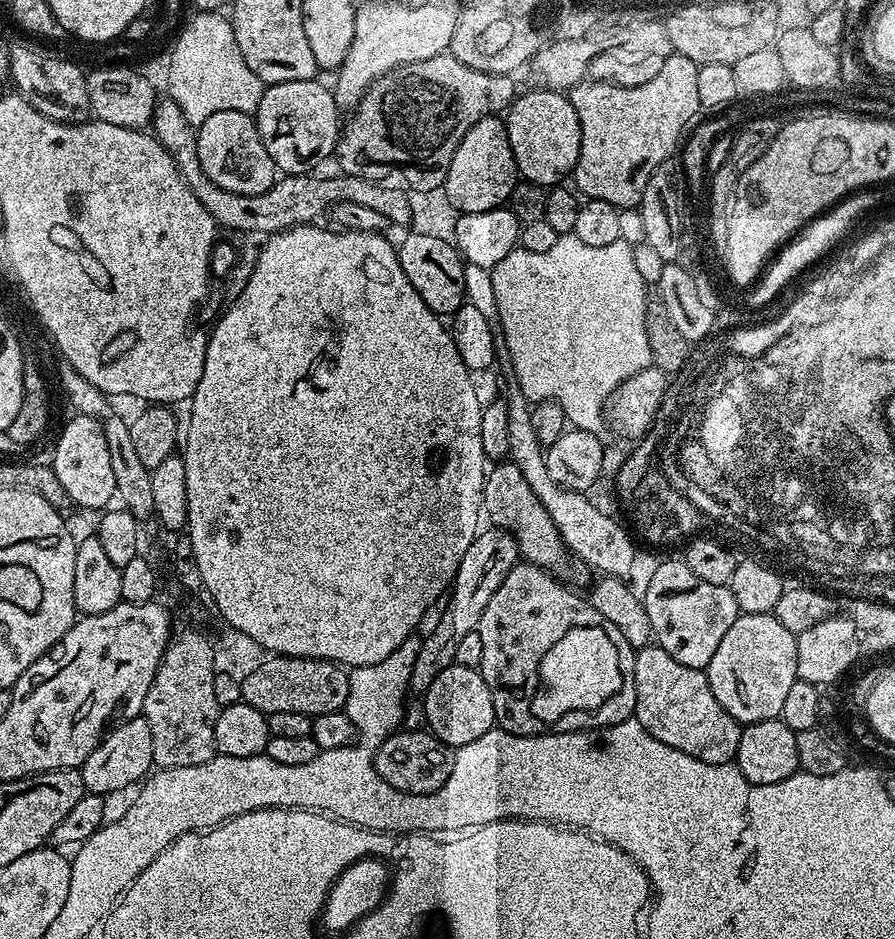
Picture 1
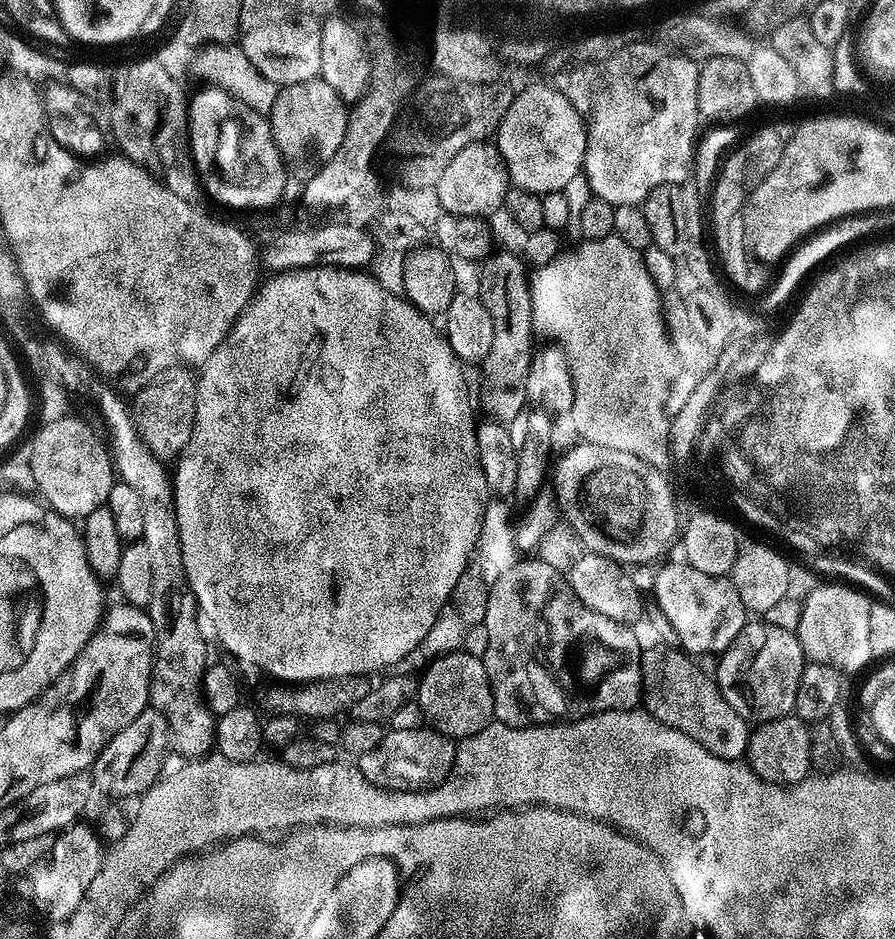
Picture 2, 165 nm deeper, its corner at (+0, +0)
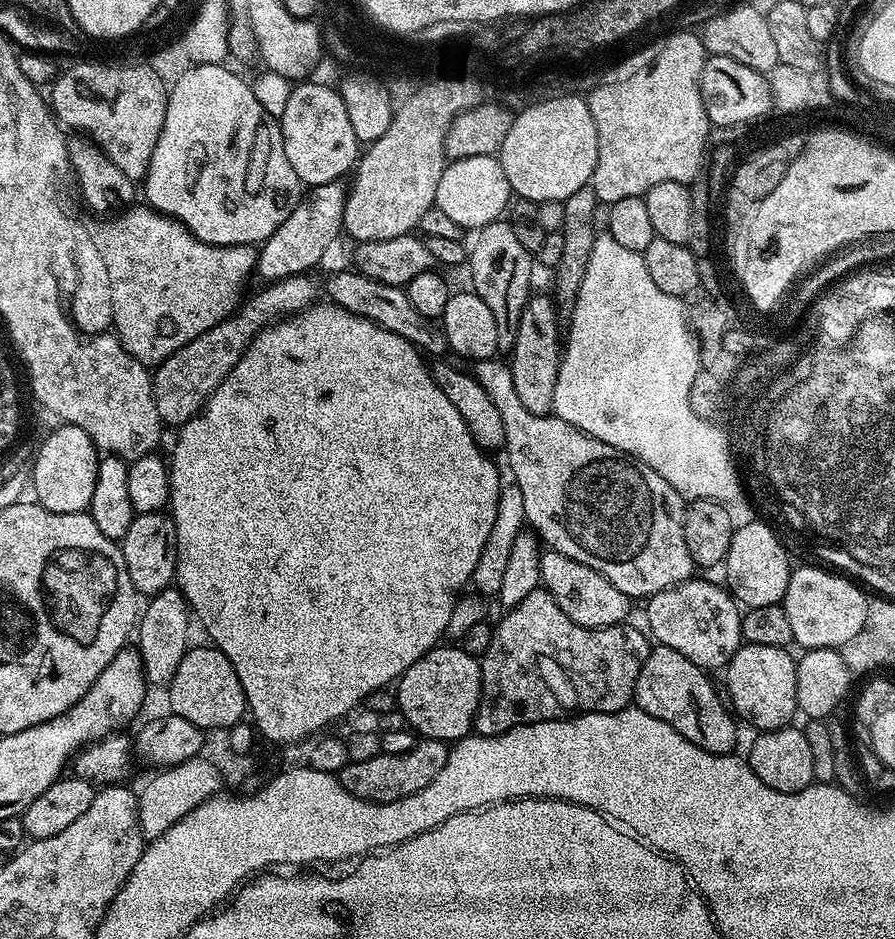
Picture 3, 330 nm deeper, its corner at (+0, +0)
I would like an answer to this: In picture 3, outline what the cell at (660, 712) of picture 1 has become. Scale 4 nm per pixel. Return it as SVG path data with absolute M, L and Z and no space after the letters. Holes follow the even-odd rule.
M653 647L638 674L634 704L646 714L666 722L666 726L674 726L674 730L678 730L682 738L694 742L694 746L723 756L735 749L732 747L736 744L737 721L722 696L720 701L708 676L711 675L705 669L690 662L690 658L678 654L678 650Z

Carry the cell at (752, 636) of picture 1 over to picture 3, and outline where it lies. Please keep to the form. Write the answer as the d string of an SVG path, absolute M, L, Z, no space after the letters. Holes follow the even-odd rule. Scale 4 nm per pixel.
M741 643L726 665L728 696L735 715L749 720L756 730L783 728L792 715L796 716L796 665L788 648Z

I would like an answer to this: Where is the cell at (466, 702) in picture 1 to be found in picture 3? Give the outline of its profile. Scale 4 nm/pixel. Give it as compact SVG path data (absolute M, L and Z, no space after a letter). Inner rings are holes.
M463 647L431 648L414 666L410 666L395 681L399 715L404 715L407 727L429 740L455 742L473 731L476 711L480 705L482 678L480 661Z

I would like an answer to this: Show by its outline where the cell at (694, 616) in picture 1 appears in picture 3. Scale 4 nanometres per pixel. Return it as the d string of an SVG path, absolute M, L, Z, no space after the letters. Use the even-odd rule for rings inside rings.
M683 580L673 588L647 597L649 633L657 645L678 650L690 662L705 670L723 669L740 648L742 608L727 587L719 588L708 580Z

